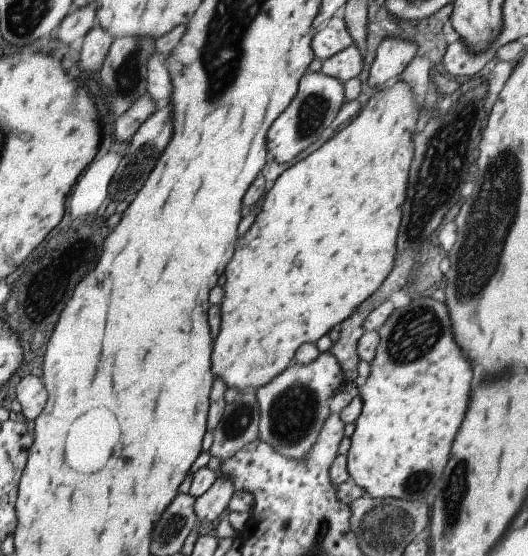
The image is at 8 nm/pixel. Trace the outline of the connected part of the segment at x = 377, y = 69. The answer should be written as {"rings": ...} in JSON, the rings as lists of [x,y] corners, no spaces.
{"rings":[[[390,36],[380,40],[368,71],[368,86],[381,88],[395,81],[417,51],[418,44],[415,41]]]}

